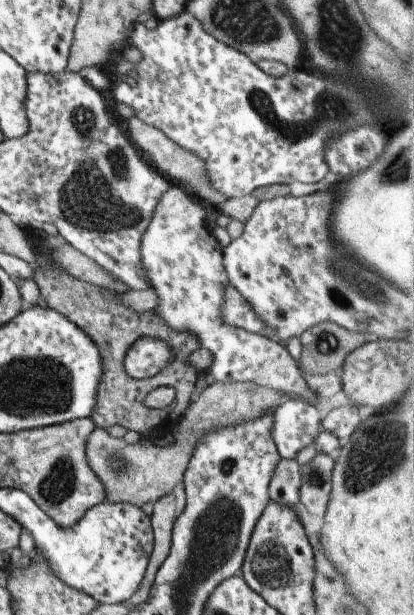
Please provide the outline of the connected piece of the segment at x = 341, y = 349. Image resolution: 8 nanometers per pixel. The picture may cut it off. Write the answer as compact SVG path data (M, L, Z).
M319 321L318 324L300 333L298 337L301 342L301 353L297 366L305 374L338 373L348 354L365 343L363 333L350 332L330 321Z

